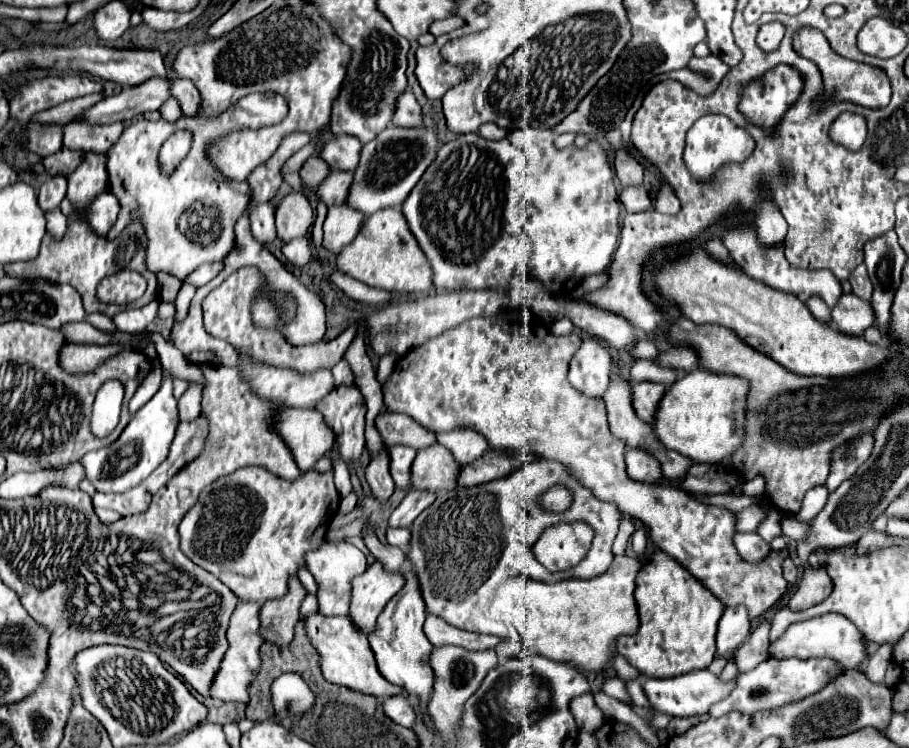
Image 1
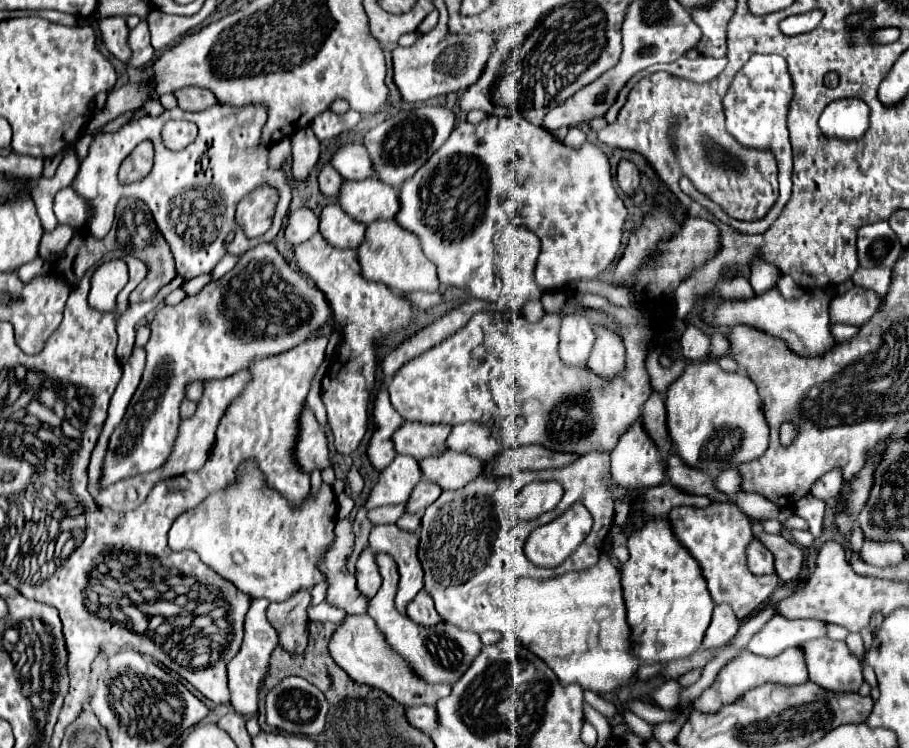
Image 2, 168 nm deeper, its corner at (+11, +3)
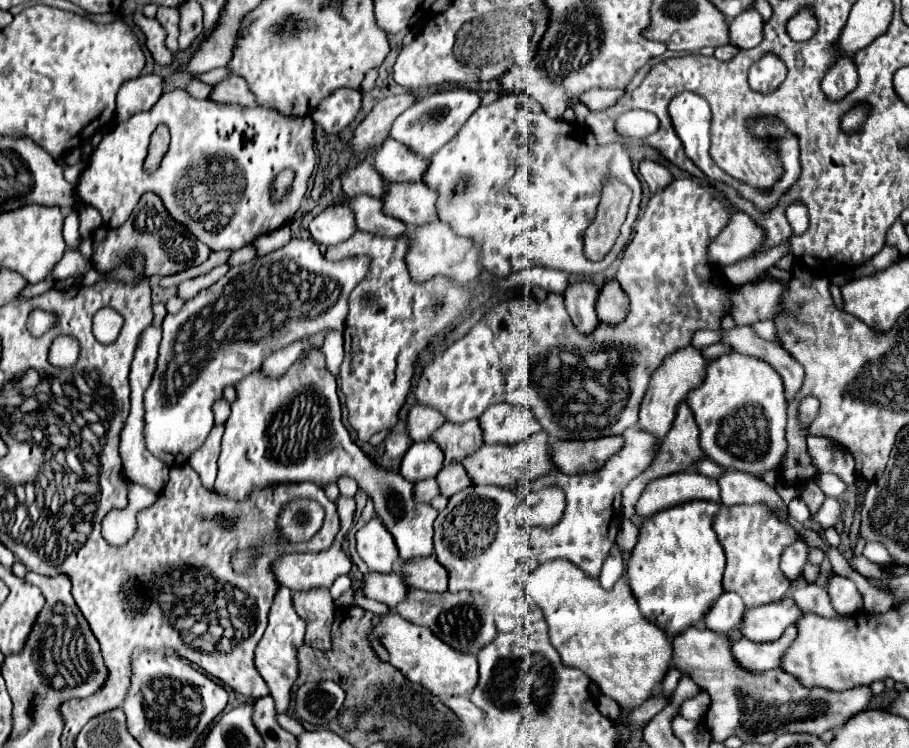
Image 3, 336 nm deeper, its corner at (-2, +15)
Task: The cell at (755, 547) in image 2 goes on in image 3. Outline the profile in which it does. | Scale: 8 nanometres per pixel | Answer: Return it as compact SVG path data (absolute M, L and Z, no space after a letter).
M796 540L792 546L788 546L780 558L780 570L790 578L790 582L798 580L802 576L802 568L808 562L808 546L802 540Z

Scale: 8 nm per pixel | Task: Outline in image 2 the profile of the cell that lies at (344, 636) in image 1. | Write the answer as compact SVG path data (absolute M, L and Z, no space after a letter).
M367 614L365 616L347 616L335 628L327 650L329 650L331 658L335 660L335 664L341 666L353 682L367 684L367 686L373 686L377 690L383 690L385 694L393 696L393 700L397 700L405 708L419 706L419 704L435 706L435 702L439 698L443 698L451 692L449 684L433 684L431 686L431 684L425 684L423 680L419 680L409 670L407 662L403 662L403 658L397 656L397 652L391 650L391 646L385 642L383 632L375 626L375 622Z

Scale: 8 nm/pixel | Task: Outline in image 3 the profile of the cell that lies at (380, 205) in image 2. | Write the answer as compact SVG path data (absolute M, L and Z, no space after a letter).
M390 182L388 194L382 200L384 212L388 216L396 216L410 228L438 220L436 210L438 194L426 184L422 186L422 182L404 182L404 184Z

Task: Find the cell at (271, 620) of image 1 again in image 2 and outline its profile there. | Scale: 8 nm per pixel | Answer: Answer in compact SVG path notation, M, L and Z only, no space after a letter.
M309 590L295 592L285 602L271 602L267 608L267 620L277 628L279 646L291 654L303 652L307 646L307 606L311 602Z

